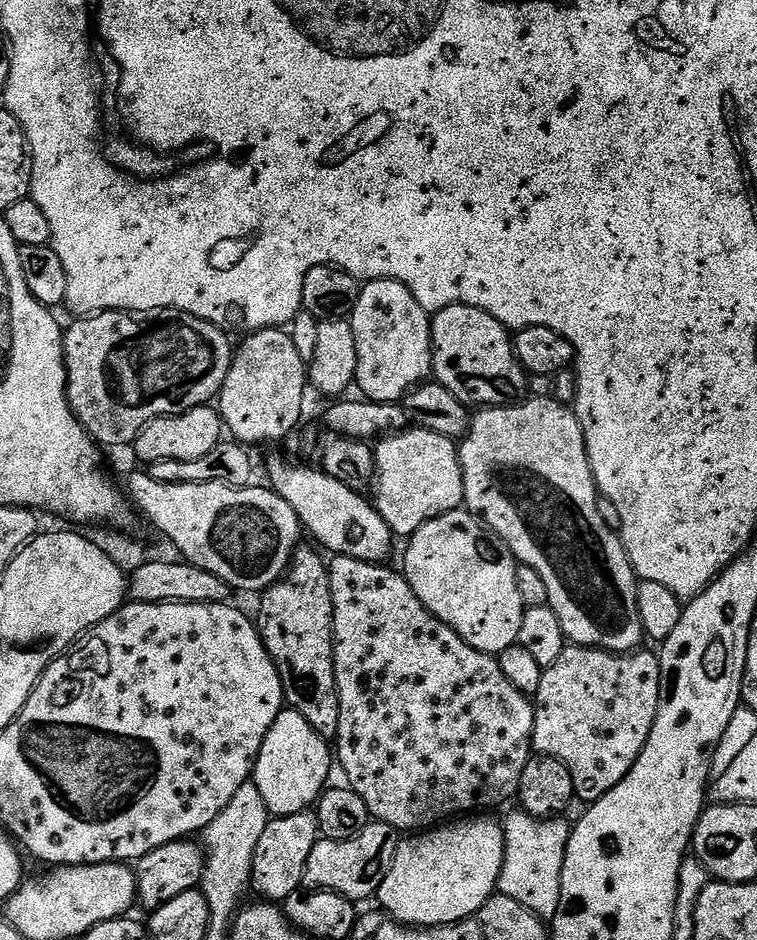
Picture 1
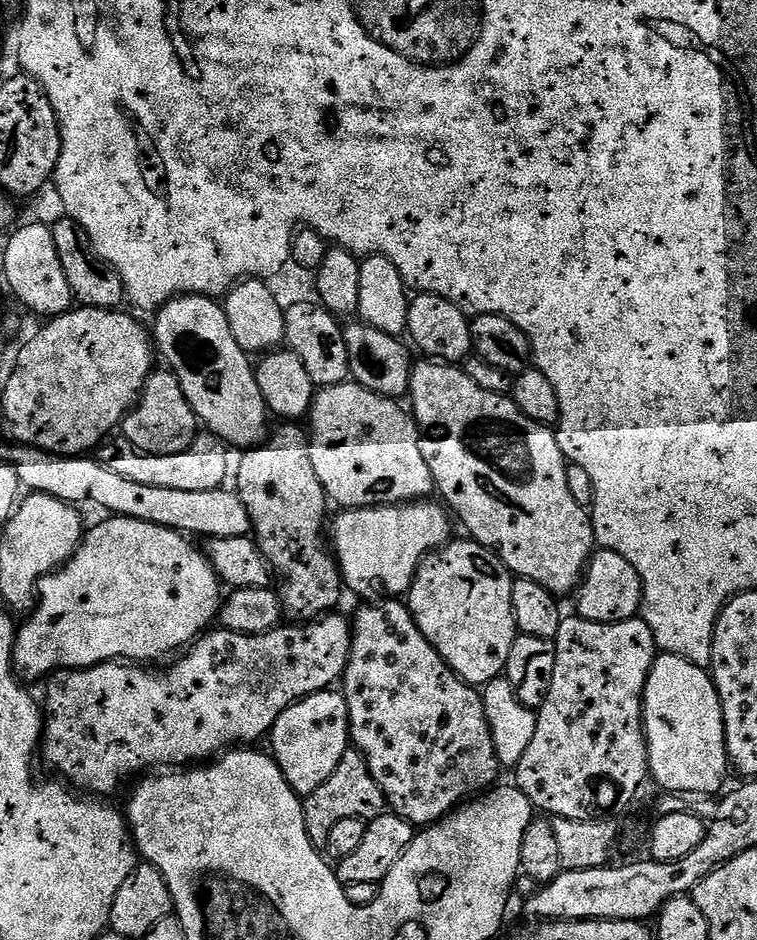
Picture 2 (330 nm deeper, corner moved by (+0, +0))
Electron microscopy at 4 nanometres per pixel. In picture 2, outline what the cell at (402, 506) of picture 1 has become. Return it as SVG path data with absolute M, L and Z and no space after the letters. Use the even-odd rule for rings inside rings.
M345 382L342 384L332 384L328 388L320 388L312 397L312 408L310 411L310 421L312 420L312 432L308 436L308 449L310 450L310 462L314 462L314 474L318 474L318 482L322 482L324 492L333 505L341 504L341 509L349 508L377 508L379 504L410 504L423 501L433 495L434 485L430 466L426 466L426 458L422 458L422 446L420 445L420 430L416 426L415 419L407 411L399 408L395 399L379 396L370 390L366 390L361 384Z

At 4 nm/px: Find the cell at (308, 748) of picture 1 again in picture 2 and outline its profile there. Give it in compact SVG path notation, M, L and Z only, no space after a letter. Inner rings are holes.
M325 690L291 704L274 722L270 733L270 755L282 770L286 782L303 798L314 794L334 770L338 770L338 762L342 762L342 754L350 750L348 735L348 711L343 691Z

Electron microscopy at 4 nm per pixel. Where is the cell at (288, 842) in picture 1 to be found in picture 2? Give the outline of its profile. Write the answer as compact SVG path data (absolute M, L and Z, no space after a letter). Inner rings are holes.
M355 750L342 754L342 762L338 762L338 770L314 790L314 794L303 797L304 817L306 818L306 834L315 848L321 850L326 846L326 838L330 838L333 826L342 822L342 818L359 818L362 821L373 820L384 815L386 801L378 782L370 774L364 761L364 755Z

